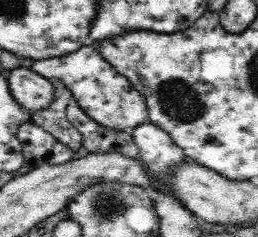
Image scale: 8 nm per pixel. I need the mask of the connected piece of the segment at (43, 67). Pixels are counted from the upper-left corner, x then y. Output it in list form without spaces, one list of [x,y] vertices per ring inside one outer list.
[[[94,45],[52,59],[38,61],[25,57],[18,57],[18,59],[22,62],[20,66],[28,67],[47,79],[62,81],[63,85],[72,92],[72,97],[84,113],[100,125],[120,131],[132,131],[137,125],[150,122],[144,96],[130,85],[124,75],[114,71],[114,67],[98,55],[98,49]]]

